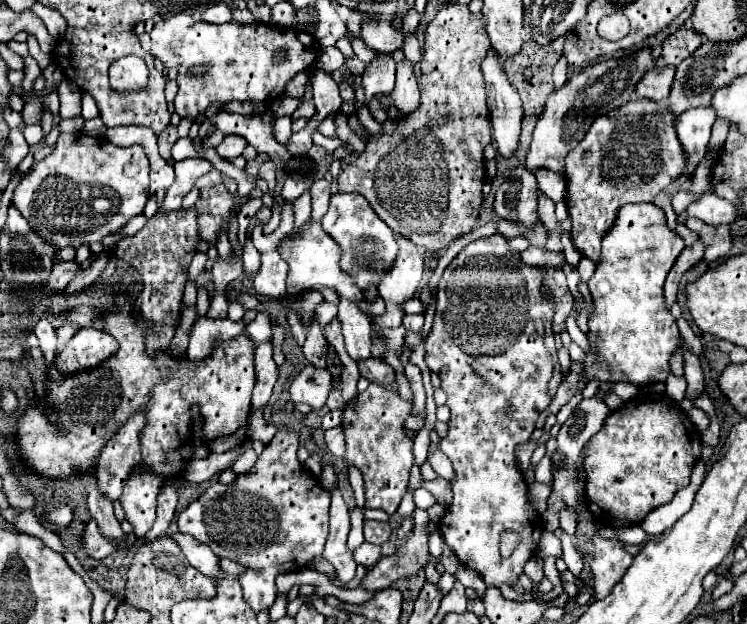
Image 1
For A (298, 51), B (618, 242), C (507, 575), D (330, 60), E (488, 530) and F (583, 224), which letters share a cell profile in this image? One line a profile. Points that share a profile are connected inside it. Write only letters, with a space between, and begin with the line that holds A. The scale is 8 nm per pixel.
A
B
C E
D
F

